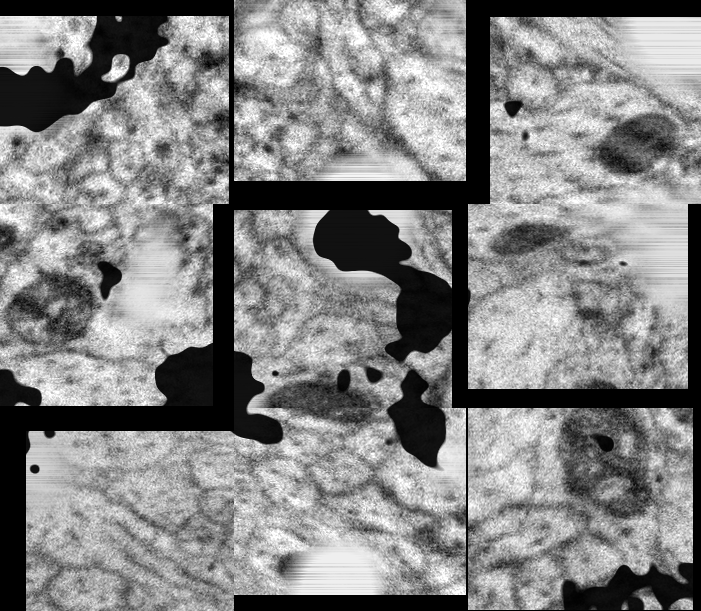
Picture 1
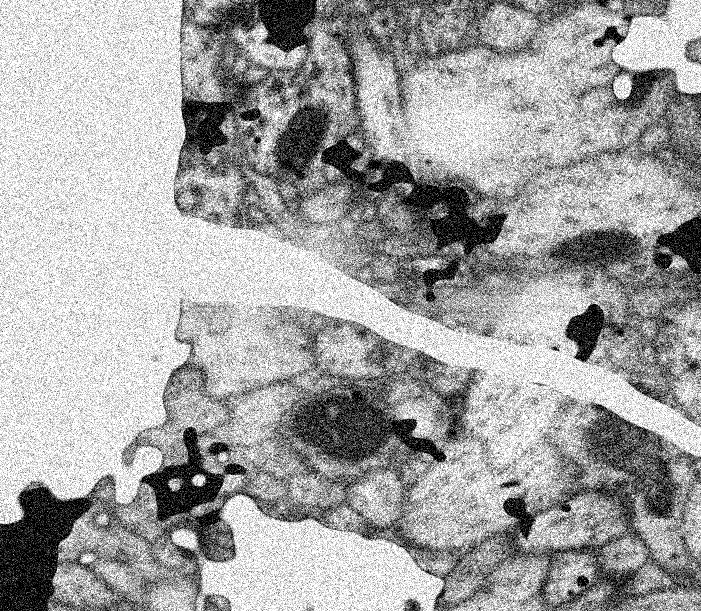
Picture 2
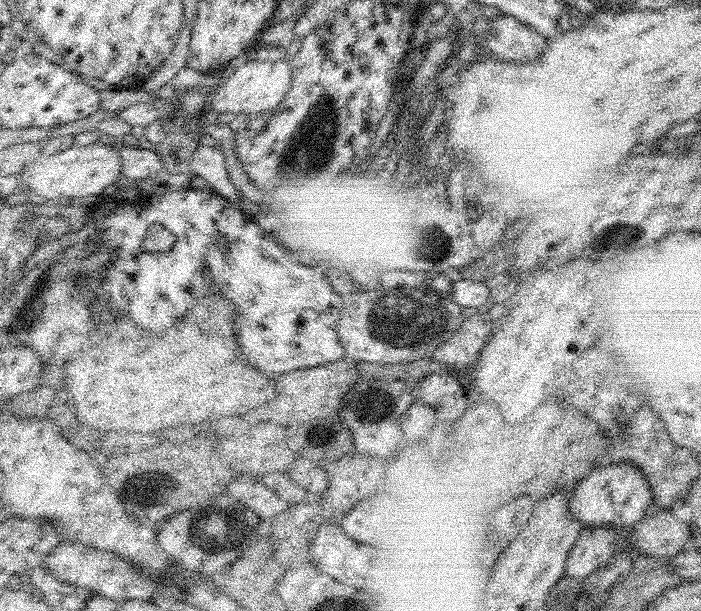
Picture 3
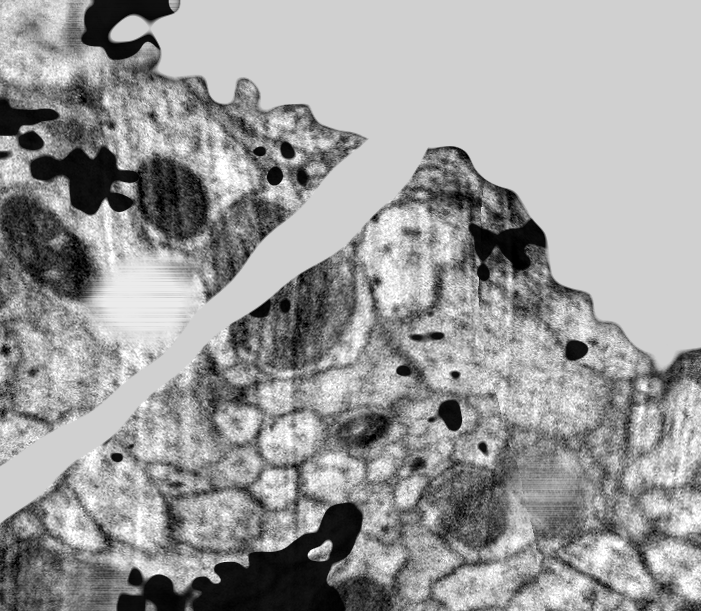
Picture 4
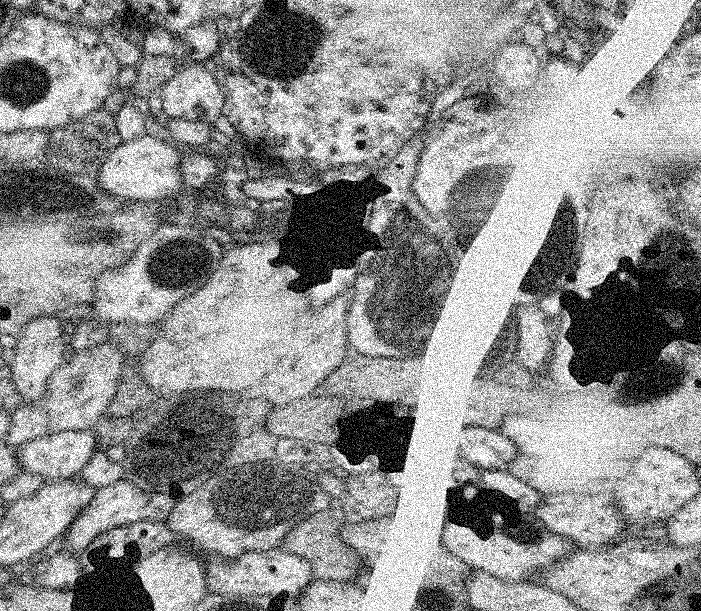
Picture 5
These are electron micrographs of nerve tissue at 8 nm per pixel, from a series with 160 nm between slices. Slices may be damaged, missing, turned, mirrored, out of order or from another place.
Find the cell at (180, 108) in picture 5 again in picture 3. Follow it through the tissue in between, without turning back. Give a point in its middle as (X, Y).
(253, 89)

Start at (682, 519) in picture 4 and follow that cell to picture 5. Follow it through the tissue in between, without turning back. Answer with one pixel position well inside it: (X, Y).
(59, 457)

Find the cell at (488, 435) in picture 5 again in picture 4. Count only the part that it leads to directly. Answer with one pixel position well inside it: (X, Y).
(293, 438)

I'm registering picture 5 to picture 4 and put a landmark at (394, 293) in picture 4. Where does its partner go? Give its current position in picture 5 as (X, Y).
(320, 307)

